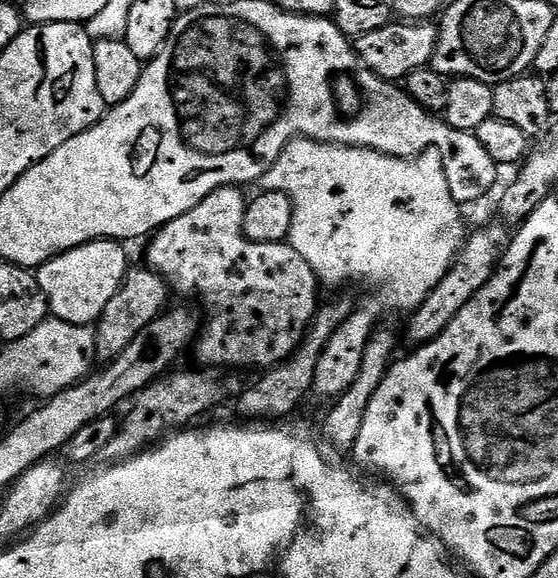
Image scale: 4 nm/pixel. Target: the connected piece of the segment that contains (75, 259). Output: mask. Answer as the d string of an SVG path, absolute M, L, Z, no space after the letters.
M93 240L51 258L36 269L37 281L47 298L50 313L63 322L96 325L131 267L131 261L121 248L124 247L115 240Z

